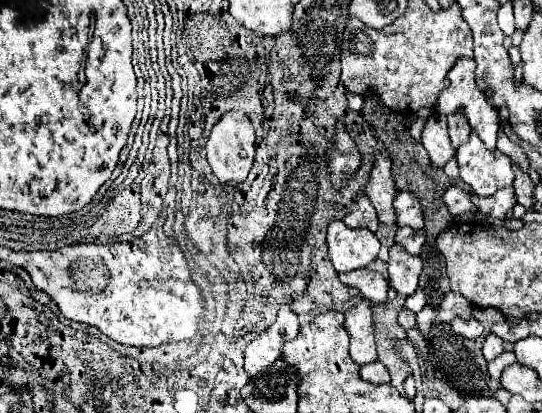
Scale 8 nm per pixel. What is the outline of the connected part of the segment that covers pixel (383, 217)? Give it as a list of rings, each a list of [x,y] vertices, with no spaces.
[[[374,149],[372,157],[374,157],[374,167],[370,171],[370,179],[368,179],[368,185],[364,187],[364,193],[370,199],[370,203],[376,207],[378,219],[386,225],[392,225],[396,223],[392,201],[398,193],[392,181],[392,173],[390,173],[392,161],[380,149]]]

